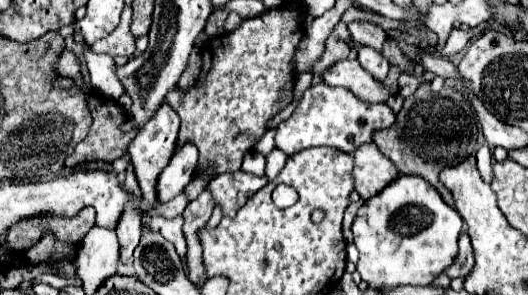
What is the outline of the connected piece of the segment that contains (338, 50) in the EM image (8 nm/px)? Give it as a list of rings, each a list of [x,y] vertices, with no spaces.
[[[339,21],[339,23],[333,27],[331,37],[325,41],[325,53],[323,53],[323,57],[313,65],[313,73],[315,73],[315,75],[321,75],[321,73],[323,73],[327,67],[331,67],[333,63],[351,57],[351,53],[353,53],[353,43],[351,43],[349,27],[347,27],[347,23]]]

